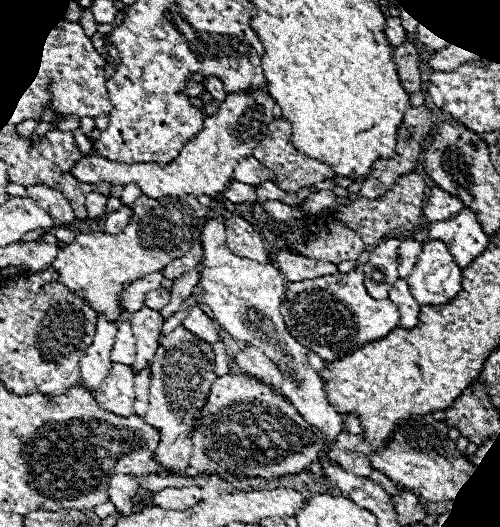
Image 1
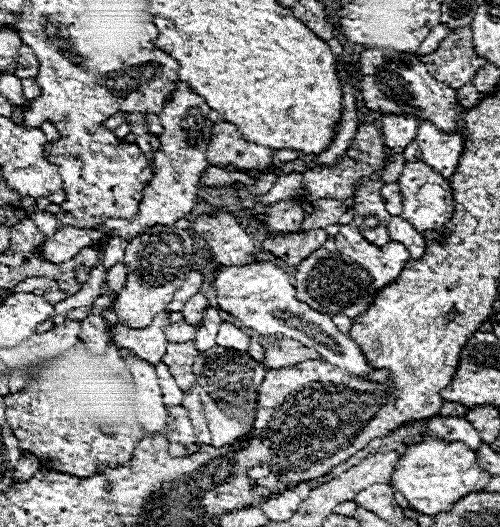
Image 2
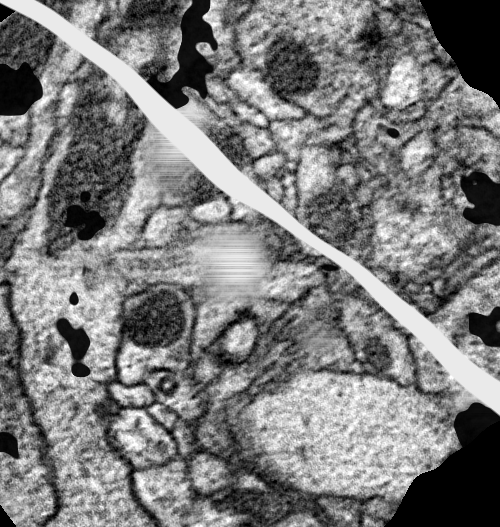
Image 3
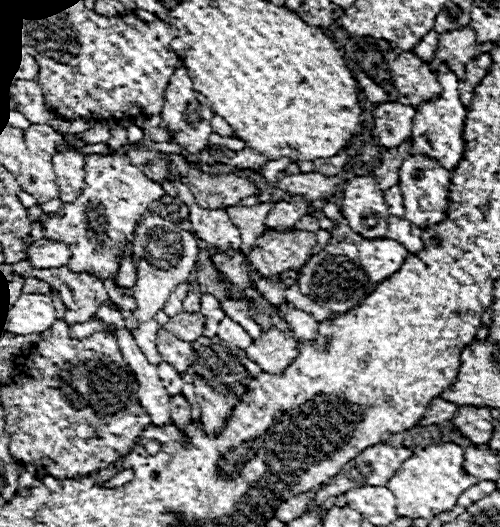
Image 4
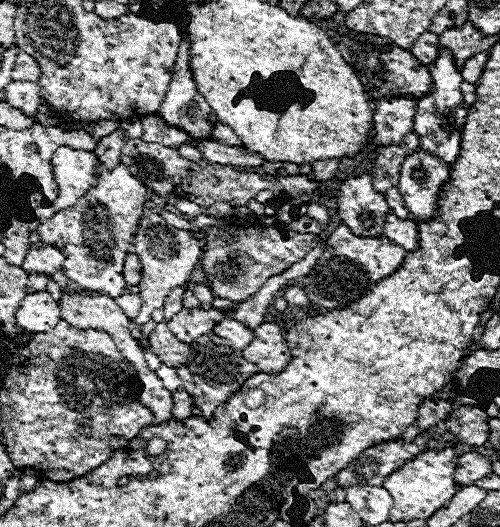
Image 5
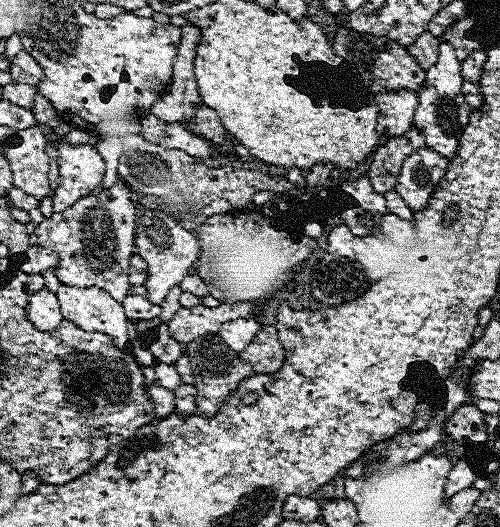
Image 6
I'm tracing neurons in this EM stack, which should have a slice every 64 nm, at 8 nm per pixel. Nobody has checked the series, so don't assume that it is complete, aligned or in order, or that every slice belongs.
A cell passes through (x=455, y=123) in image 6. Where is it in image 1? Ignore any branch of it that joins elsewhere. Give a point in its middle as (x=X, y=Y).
(x=466, y=240)

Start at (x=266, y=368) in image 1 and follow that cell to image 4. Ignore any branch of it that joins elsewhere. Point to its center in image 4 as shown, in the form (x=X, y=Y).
(x=275, y=350)

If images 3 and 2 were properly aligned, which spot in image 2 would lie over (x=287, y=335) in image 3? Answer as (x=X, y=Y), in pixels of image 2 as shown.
(x=250, y=188)

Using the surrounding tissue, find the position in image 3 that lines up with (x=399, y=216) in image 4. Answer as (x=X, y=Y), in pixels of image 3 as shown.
(x=147, y=406)

